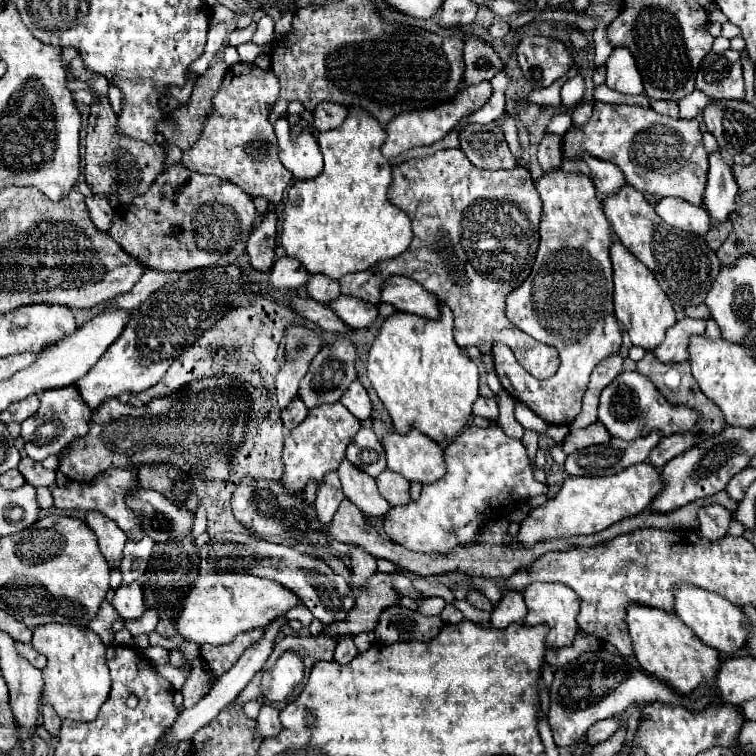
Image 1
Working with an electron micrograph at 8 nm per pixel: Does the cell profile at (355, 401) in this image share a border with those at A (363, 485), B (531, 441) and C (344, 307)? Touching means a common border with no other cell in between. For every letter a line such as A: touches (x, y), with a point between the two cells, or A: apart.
A: apart
B: apart
C: apart

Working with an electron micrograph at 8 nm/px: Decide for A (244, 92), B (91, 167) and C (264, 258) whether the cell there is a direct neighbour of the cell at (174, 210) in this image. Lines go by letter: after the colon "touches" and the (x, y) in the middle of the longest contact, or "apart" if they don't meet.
A: touches (217, 177)
B: touches (143, 192)
C: touches (256, 221)

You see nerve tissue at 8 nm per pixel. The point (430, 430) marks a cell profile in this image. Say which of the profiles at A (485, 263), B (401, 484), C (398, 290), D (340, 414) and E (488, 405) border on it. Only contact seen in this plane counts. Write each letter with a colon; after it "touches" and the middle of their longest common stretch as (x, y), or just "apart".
A: touches (453, 324)
B: apart
C: touches (423, 315)
D: apart
E: touches (473, 404)

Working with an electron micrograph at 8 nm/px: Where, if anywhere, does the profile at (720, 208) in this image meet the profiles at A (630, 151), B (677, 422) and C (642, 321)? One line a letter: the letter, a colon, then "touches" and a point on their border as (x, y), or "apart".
A: touches (706, 180)
B: apart
C: apart

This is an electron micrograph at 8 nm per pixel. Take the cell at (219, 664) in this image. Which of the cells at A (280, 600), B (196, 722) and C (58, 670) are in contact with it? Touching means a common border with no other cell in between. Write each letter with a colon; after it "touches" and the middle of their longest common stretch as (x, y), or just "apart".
A: touches (233, 638)
B: touches (241, 655)
C: apart

